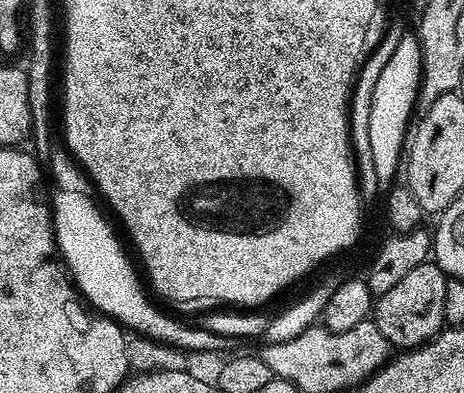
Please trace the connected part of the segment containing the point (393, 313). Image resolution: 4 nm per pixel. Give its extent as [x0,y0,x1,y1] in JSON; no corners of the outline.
[372,262,447,350]

